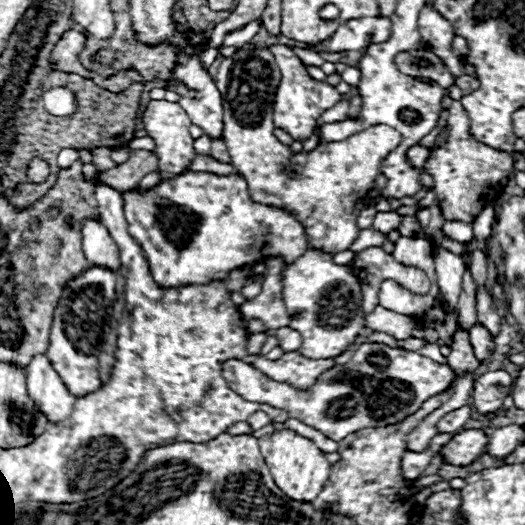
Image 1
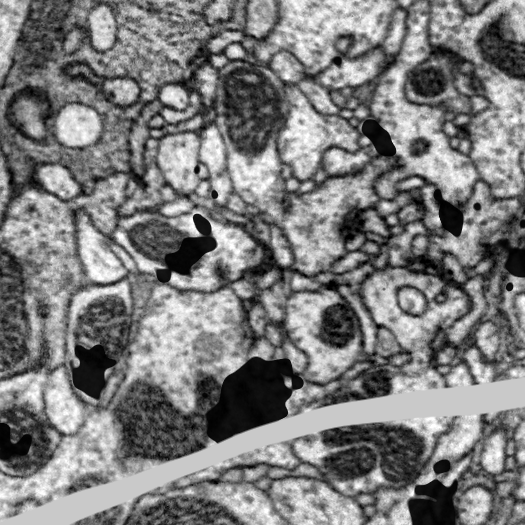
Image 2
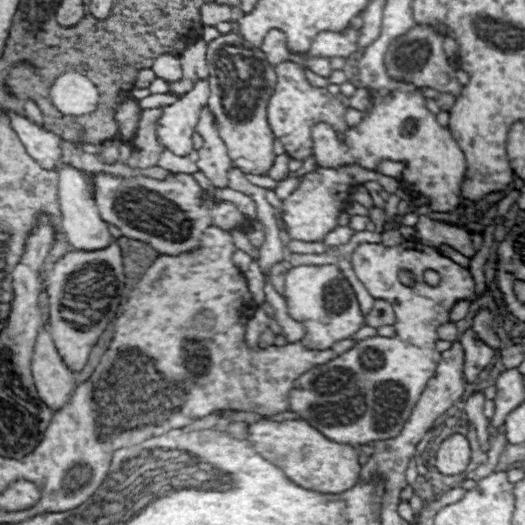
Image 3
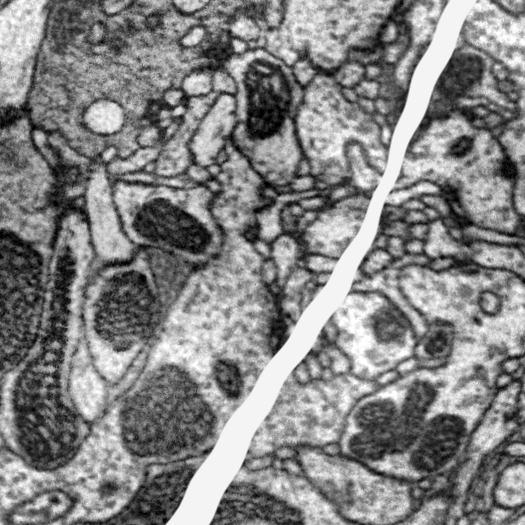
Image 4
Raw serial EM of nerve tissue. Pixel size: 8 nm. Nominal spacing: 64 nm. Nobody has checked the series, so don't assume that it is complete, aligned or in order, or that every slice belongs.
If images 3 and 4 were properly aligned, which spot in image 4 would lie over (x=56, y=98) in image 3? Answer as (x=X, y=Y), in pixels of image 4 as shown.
(x=85, y=123)

